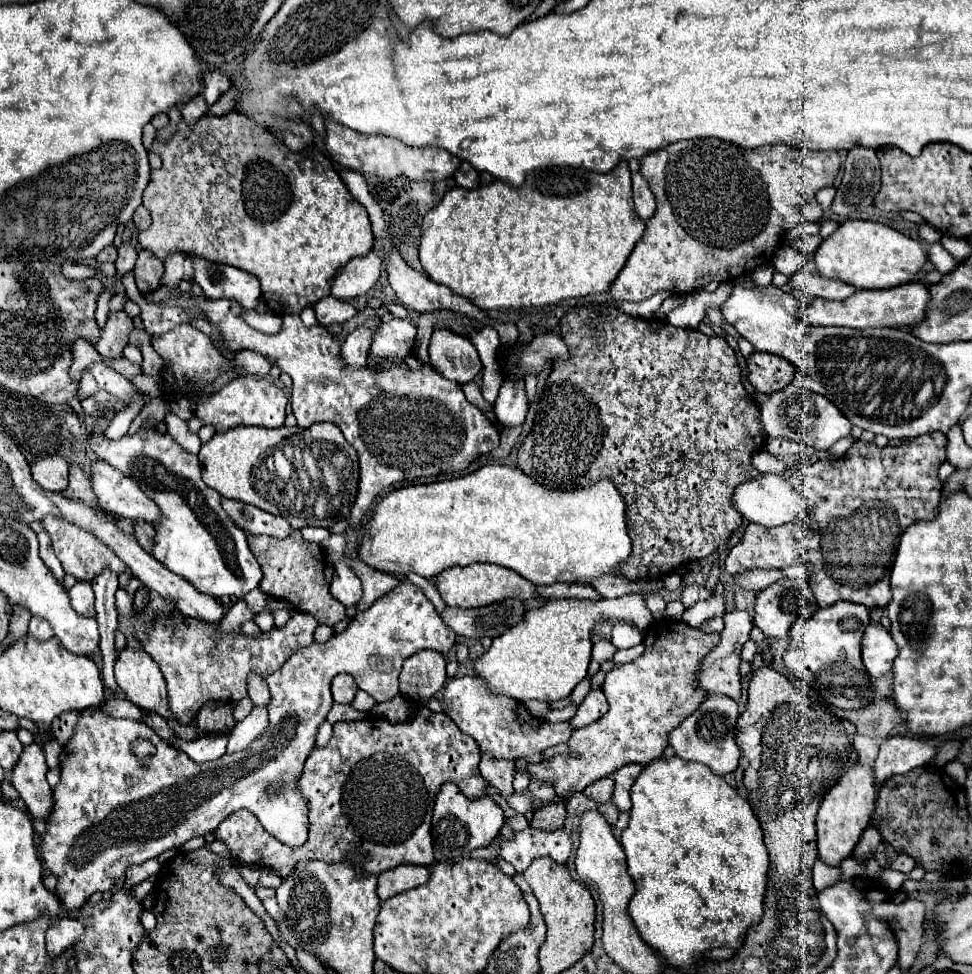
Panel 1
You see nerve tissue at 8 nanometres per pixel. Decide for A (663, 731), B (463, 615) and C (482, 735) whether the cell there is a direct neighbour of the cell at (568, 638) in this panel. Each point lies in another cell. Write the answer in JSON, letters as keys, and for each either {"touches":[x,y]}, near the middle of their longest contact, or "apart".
{"A":{"touches":[650,625]},"B":{"touches":[512,627]},"C":{"touches":[497,690]}}

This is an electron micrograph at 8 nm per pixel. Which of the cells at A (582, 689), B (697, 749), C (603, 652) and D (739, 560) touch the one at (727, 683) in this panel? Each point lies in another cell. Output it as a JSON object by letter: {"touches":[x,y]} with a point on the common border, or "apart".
{"A":"apart","B":{"touches":[726,696]},"C":"apart","D":"apart"}

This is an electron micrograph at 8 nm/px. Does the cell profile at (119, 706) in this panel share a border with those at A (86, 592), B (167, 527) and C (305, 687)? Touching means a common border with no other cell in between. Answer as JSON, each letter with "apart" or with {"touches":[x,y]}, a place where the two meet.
{"A":"apart","B":"apart","C":{"touches":[120,717]}}

